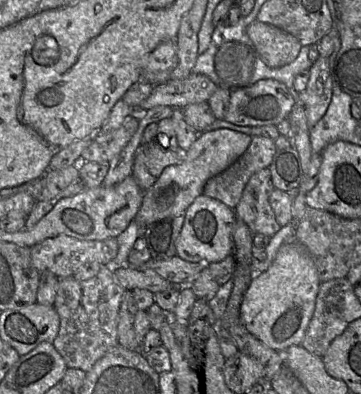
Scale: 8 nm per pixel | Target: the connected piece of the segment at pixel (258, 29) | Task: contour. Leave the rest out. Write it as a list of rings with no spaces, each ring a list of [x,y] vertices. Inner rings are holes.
[[[257,19],[248,25],[246,31],[260,58],[270,68],[292,63],[302,47],[290,33]]]

